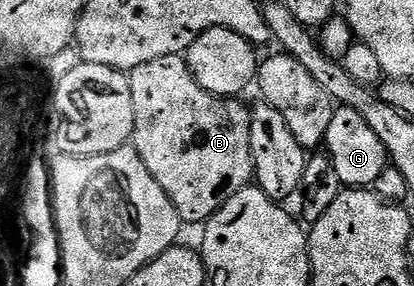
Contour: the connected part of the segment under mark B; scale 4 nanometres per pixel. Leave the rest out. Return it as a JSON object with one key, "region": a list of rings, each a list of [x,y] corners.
{"region":[[[184,55],[146,61],[129,75],[134,97],[134,133],[130,143],[162,185],[185,224],[203,225],[234,193],[253,182],[250,110],[236,97],[211,95],[194,77]]]}

